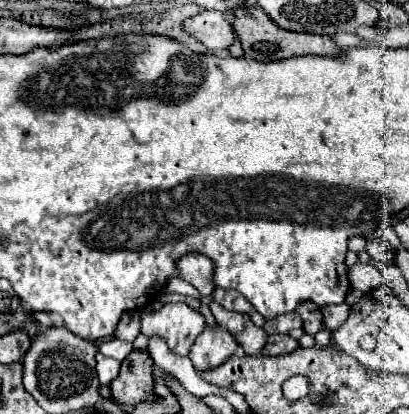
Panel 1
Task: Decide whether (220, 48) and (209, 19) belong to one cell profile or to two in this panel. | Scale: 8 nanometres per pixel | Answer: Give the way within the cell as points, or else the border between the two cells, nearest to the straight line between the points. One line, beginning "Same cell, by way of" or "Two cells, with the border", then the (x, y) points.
Same cell, by way of (219, 26)

